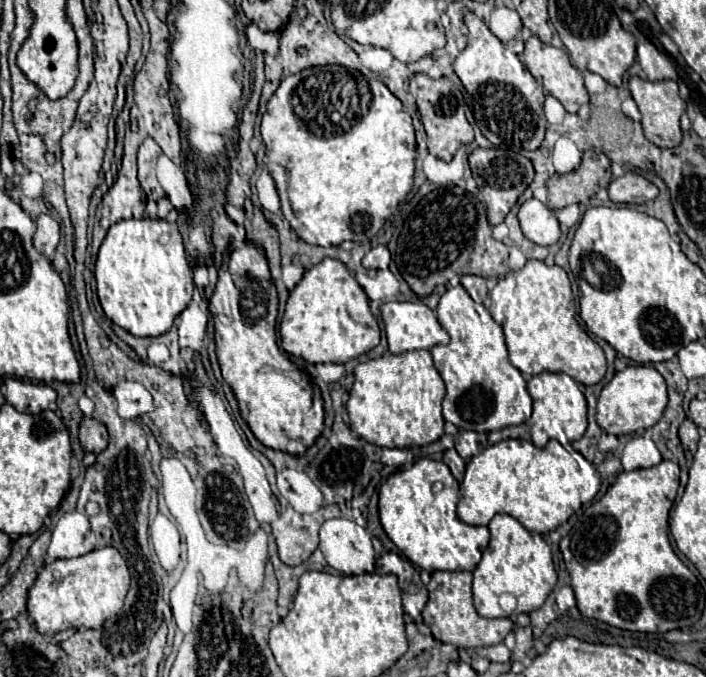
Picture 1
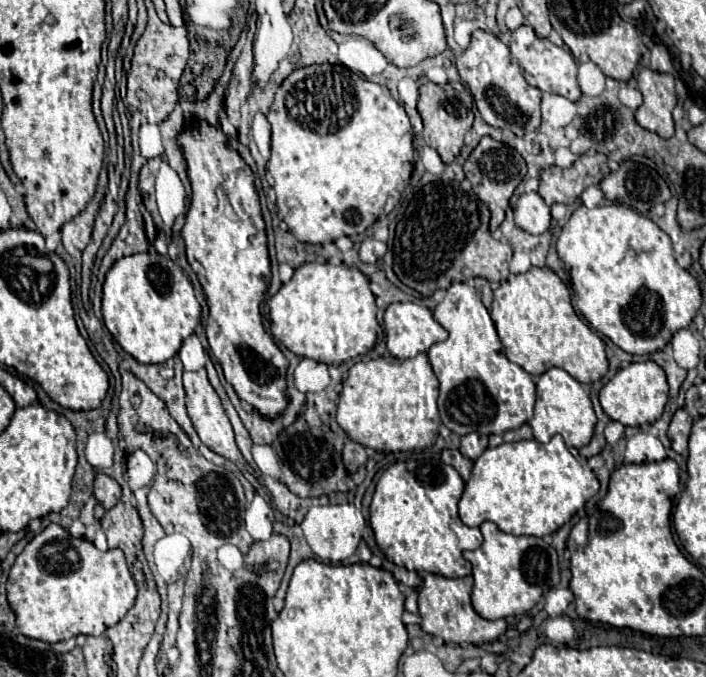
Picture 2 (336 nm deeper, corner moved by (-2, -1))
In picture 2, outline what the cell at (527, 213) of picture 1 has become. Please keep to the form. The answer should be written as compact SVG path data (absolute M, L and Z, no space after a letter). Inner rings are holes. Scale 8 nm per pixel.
M523 193L513 207L513 215L517 227L533 235L547 231L551 225L549 205L541 199L539 193Z

